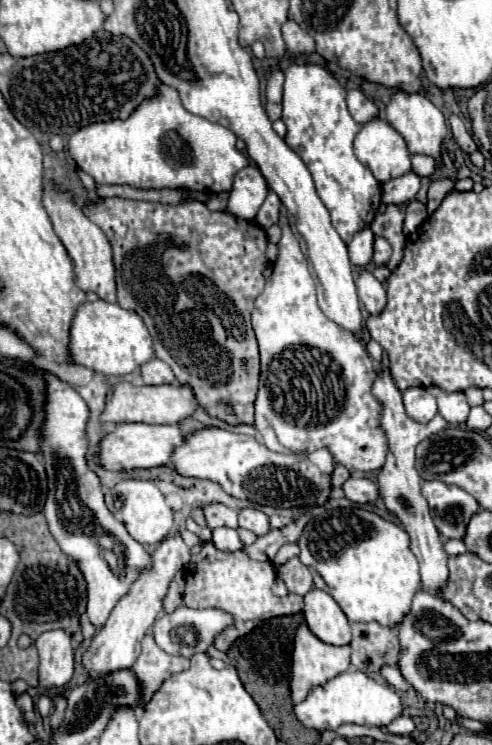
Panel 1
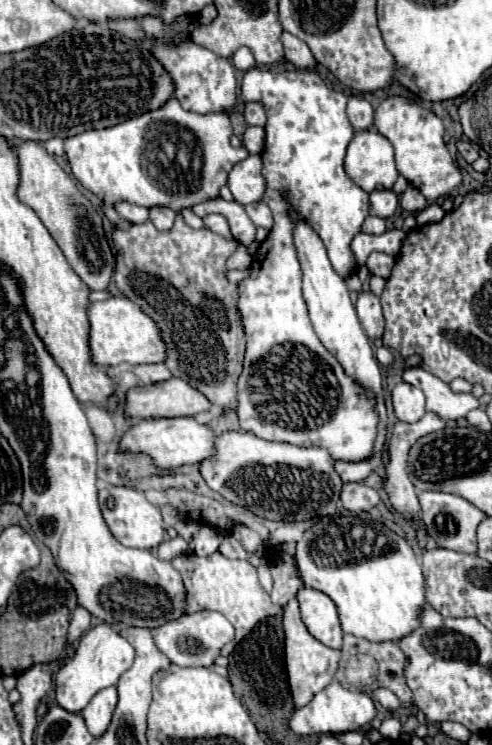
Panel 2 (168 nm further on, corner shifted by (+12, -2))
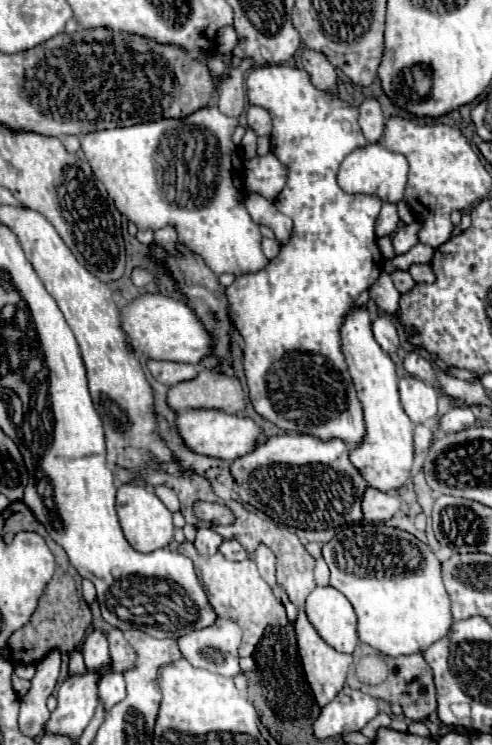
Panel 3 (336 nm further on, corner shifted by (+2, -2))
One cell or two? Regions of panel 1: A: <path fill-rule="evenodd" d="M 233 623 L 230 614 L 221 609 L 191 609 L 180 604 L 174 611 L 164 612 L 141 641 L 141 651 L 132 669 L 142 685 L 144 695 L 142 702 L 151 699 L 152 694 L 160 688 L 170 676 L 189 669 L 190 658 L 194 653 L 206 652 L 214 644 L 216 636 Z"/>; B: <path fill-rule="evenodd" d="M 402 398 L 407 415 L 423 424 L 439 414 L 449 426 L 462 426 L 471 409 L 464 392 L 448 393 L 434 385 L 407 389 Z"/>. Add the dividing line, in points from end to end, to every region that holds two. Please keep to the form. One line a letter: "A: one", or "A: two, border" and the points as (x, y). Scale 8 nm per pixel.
A: two, border (150, 631), (153, 640), (165, 652), (184, 656), (188, 660)
B: two, border (427, 388), (435, 399), (437, 413)

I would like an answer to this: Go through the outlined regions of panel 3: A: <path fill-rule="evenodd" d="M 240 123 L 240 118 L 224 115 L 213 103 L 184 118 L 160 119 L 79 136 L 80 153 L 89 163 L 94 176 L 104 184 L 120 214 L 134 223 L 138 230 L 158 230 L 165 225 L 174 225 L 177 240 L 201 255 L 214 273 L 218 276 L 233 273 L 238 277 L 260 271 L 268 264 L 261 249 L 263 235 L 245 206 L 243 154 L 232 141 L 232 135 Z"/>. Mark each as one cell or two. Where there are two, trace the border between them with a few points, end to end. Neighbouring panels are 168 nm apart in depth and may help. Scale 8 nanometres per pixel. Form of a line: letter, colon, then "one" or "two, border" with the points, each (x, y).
A: one

